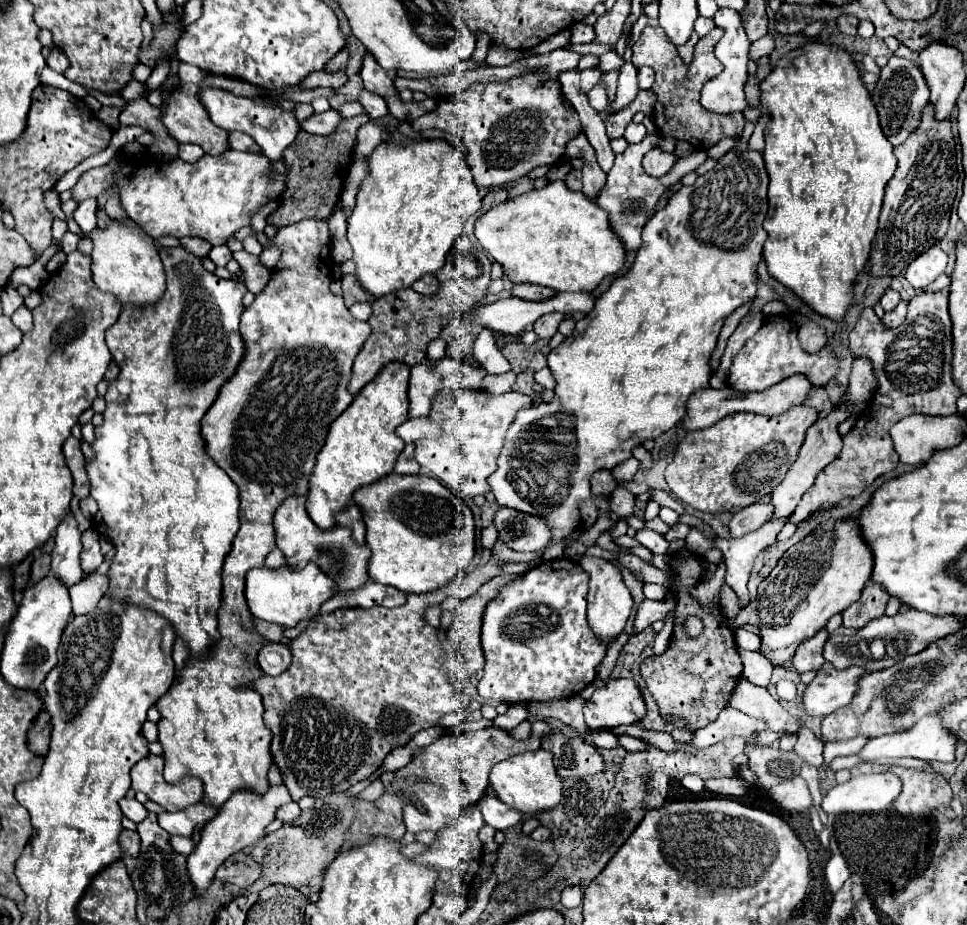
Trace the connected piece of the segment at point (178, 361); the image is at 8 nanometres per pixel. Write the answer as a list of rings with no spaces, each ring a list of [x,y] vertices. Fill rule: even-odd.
[[[163,247],[159,253],[161,253],[161,261],[163,261],[163,265],[165,265],[165,269],[167,269],[167,289],[165,289],[163,297],[159,299],[159,303],[153,303],[151,307],[123,307],[123,311],[121,311],[117,323],[111,325],[111,327],[107,329],[107,345],[109,345],[109,351],[111,351],[111,355],[113,355],[113,361],[119,365],[121,371],[119,371],[117,379],[109,383],[109,389],[107,389],[107,395],[105,395],[107,409],[103,411],[103,425],[101,425],[101,427],[95,427],[97,439],[95,439],[95,443],[91,445],[93,451],[95,451],[95,461],[89,461],[89,463],[87,463],[87,473],[89,473],[89,479],[91,479],[91,495],[93,495],[93,499],[99,503],[99,513],[95,515],[93,525],[95,525],[95,531],[97,531],[97,533],[109,537],[109,539],[113,541],[113,545],[115,545],[115,557],[113,557],[113,563],[111,563],[111,569],[109,569],[109,579],[111,579],[111,583],[109,583],[107,597],[117,599],[117,601],[127,601],[127,603],[133,603],[133,605],[139,605],[139,607],[157,611],[159,615],[163,615],[163,617],[167,617],[167,619],[171,621],[171,625],[173,625],[177,637],[183,637],[183,639],[185,639],[185,643],[189,645],[191,655],[207,655],[209,649],[211,649],[211,645],[219,639],[219,631],[217,631],[217,609],[219,609],[219,603],[221,603],[221,567],[223,567],[223,559],[225,559],[225,555],[231,551],[231,543],[233,543],[233,539],[235,539],[235,535],[237,535],[237,531],[239,531],[239,489],[237,489],[237,485],[231,481],[231,477],[229,477],[229,475],[227,475],[227,473],[225,473],[225,471],[223,471],[223,469],[207,455],[205,443],[203,443],[203,437],[199,435],[199,431],[201,431],[201,417],[207,413],[207,409],[211,407],[211,403],[217,399],[219,387],[235,373],[239,361],[243,359],[245,345],[243,345],[243,339],[241,339],[241,335],[239,335],[239,313],[243,313],[241,299],[243,299],[243,295],[245,295],[245,285],[243,285],[241,281],[235,281],[235,279],[227,279],[227,281],[225,281],[225,279],[219,279],[215,273],[209,273],[207,269],[203,269],[201,257],[197,257],[197,255],[189,253],[189,251],[185,251],[183,247]]]

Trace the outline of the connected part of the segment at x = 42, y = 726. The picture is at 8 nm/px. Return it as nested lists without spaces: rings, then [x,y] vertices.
[[[43,709],[39,713],[39,717],[35,719],[33,729],[29,731],[29,747],[31,751],[35,751],[37,755],[47,755],[47,747],[51,741],[51,717],[47,715],[47,711]]]

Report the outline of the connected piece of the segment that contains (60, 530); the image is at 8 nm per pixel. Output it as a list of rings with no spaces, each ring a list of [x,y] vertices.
[[[69,511],[65,519],[59,523],[55,531],[55,549],[53,549],[53,563],[51,573],[55,573],[67,587],[79,583],[81,567],[79,567],[79,553],[81,553],[81,533],[77,529],[77,519]]]

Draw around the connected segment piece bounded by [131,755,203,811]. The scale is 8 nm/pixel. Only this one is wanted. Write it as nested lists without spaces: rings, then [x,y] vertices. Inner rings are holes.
[[[147,755],[131,769],[131,789],[143,791],[165,811],[181,811],[203,799],[203,783],[199,779],[183,779],[183,783],[167,783],[163,779],[163,757]]]

